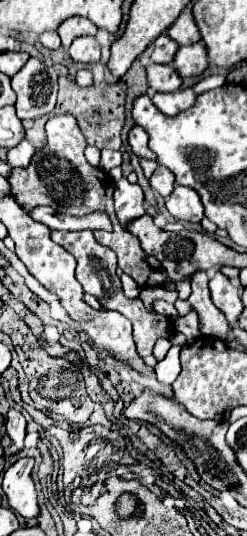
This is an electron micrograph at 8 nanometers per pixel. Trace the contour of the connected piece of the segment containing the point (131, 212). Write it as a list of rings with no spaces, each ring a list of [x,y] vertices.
[[[122,177],[114,187],[114,209],[122,227],[126,227],[128,221],[144,215],[142,203],[144,203],[144,193],[140,185],[128,183],[126,177]]]

